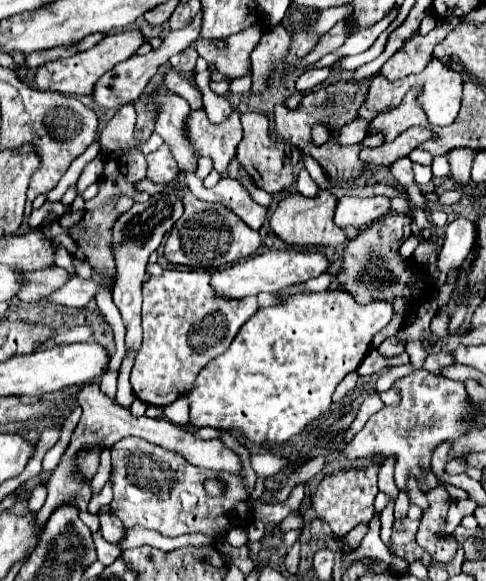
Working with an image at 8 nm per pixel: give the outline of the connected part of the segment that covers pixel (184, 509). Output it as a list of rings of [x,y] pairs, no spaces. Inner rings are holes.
[[[222,431],[220,439],[232,451],[238,451],[238,455],[242,457],[244,469],[238,475],[228,472],[216,473],[194,467],[178,453],[164,451],[162,447],[152,445],[140,437],[120,439],[110,449],[112,453],[110,483],[114,491],[110,511],[122,521],[124,527],[140,525],[146,529],[154,529],[166,537],[178,537],[184,533],[206,533],[214,537],[220,531],[228,533],[232,525],[248,525],[250,523],[248,497],[256,483],[256,473],[252,471],[250,459],[248,459],[250,453],[228,431]],[[212,478],[220,479],[227,486],[225,495],[220,499],[214,499],[204,491],[204,481]],[[236,503],[240,503],[240,521],[230,521],[228,515],[234,511]]]

